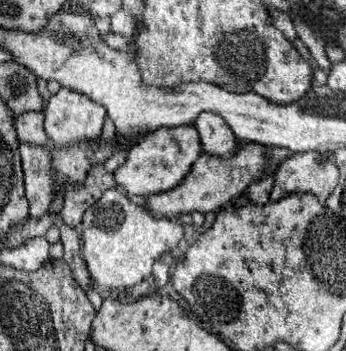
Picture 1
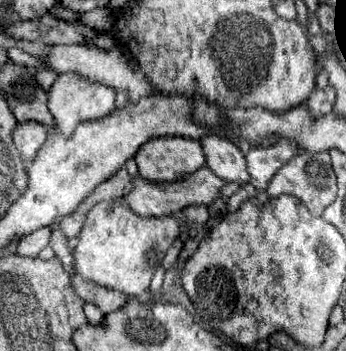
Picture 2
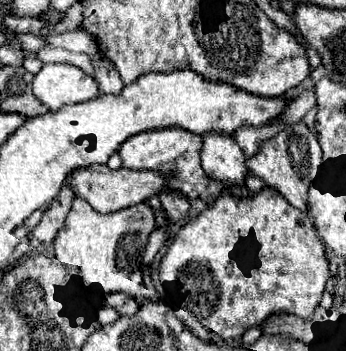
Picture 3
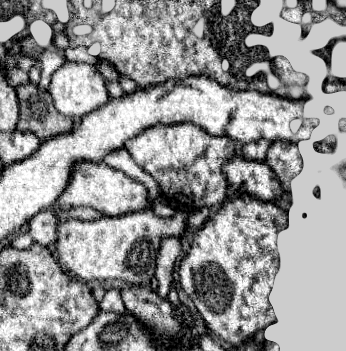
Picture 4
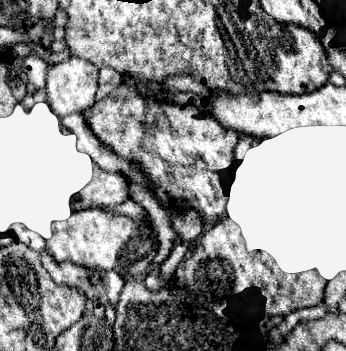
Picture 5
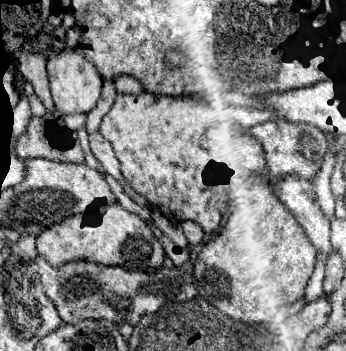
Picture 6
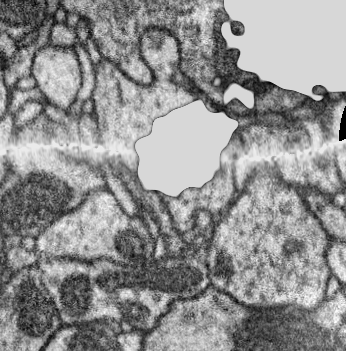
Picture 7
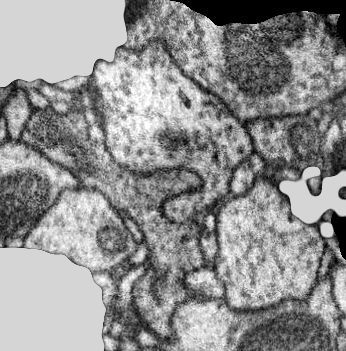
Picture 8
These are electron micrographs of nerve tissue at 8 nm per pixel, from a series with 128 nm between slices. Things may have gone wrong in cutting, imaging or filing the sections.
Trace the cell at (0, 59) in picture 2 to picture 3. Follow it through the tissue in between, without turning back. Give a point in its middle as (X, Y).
(10, 57)

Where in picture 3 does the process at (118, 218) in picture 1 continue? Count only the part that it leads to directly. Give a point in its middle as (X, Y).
(85, 246)

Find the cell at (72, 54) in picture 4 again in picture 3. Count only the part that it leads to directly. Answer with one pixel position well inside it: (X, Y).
(77, 40)

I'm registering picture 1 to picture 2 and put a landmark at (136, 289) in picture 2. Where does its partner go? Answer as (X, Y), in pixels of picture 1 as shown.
(129, 283)

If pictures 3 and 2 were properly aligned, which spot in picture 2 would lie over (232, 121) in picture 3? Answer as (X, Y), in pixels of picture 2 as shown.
(246, 141)

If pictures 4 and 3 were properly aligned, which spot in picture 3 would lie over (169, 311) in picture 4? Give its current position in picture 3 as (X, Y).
(177, 322)

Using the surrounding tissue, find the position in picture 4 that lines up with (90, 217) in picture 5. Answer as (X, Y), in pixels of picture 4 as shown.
(91, 221)

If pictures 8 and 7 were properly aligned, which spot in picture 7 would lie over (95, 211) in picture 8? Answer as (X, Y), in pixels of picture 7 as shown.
(106, 208)

